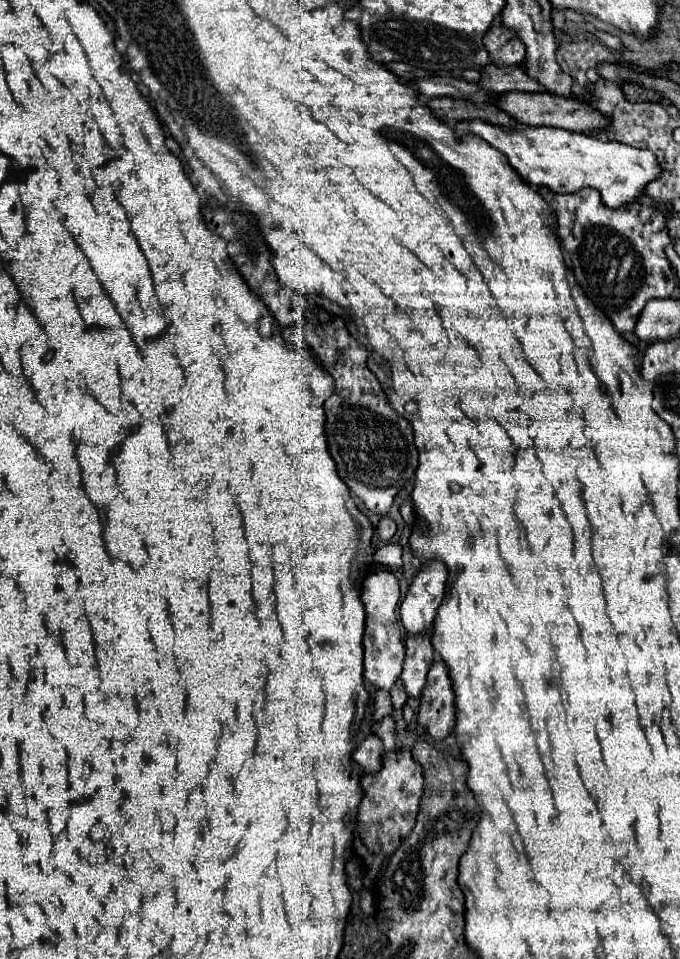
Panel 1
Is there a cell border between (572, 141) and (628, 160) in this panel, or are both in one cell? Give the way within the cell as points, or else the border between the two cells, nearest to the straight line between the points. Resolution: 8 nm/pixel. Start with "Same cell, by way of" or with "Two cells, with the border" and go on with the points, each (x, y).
Same cell, by way of (600, 153)

